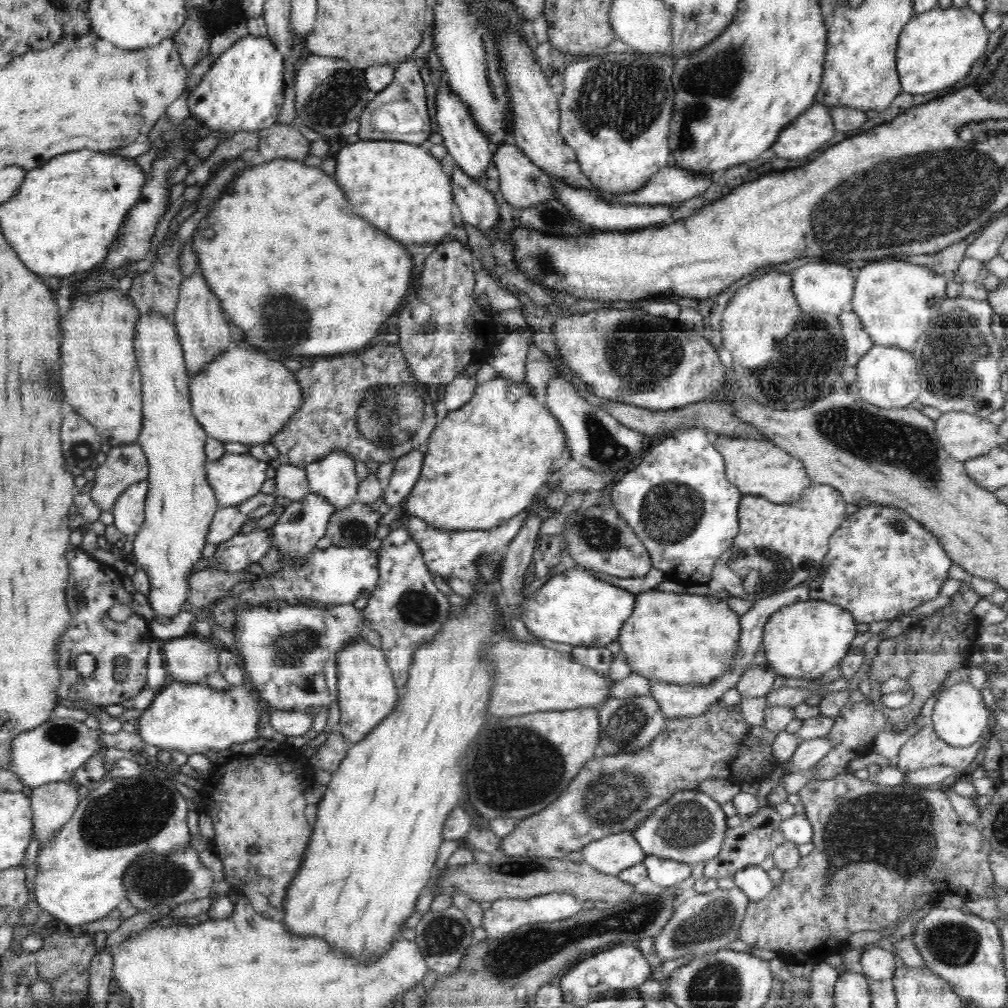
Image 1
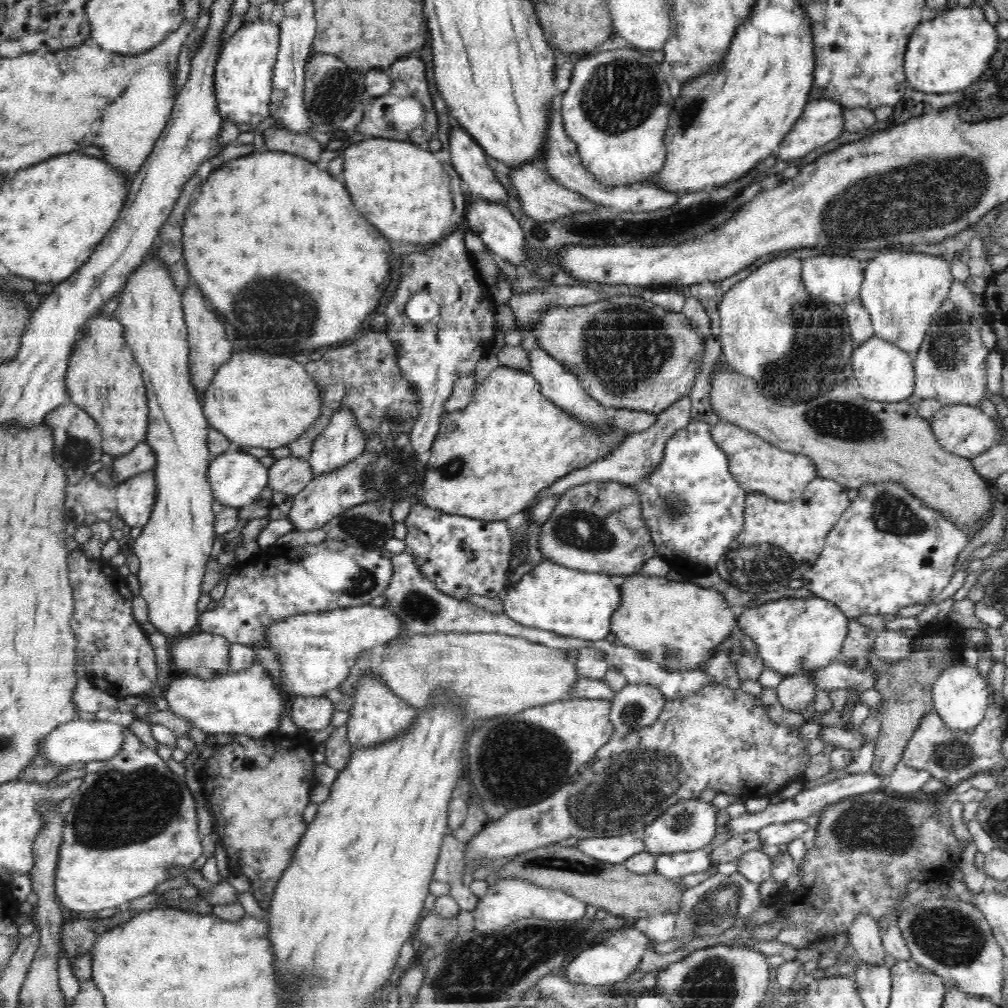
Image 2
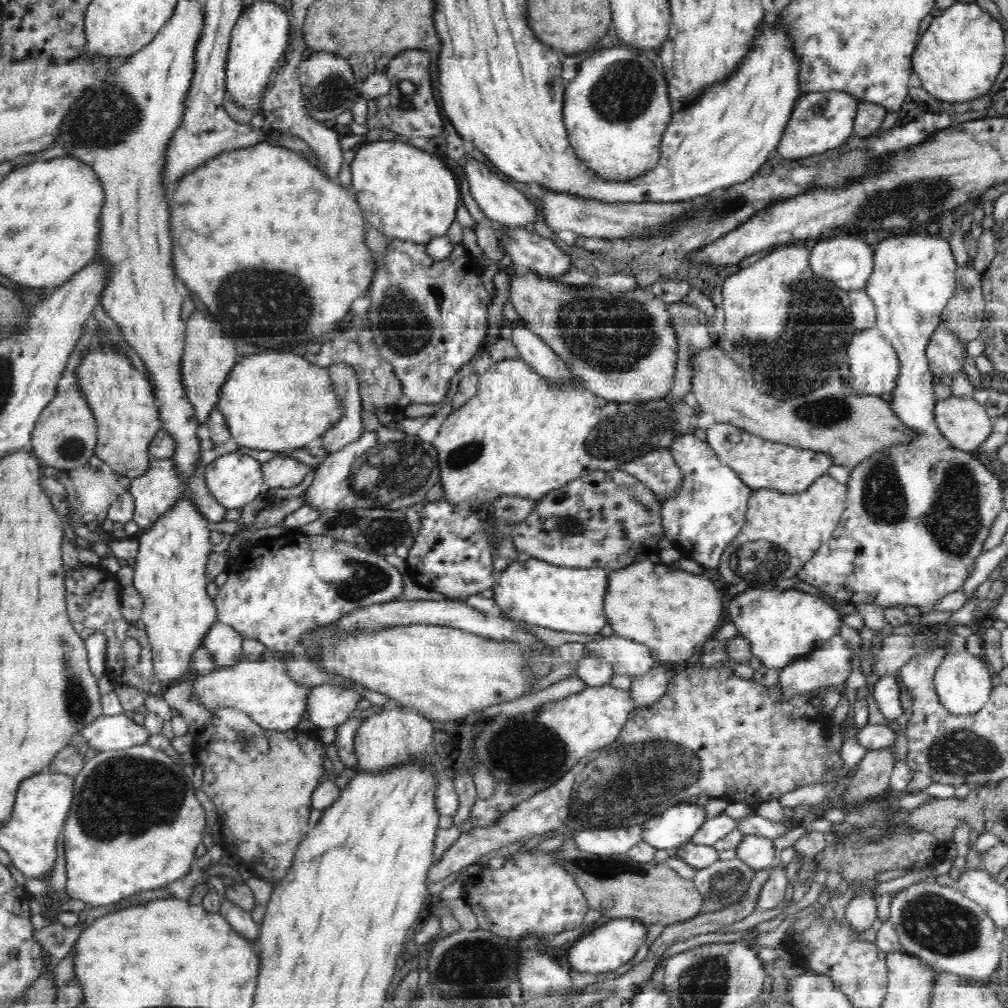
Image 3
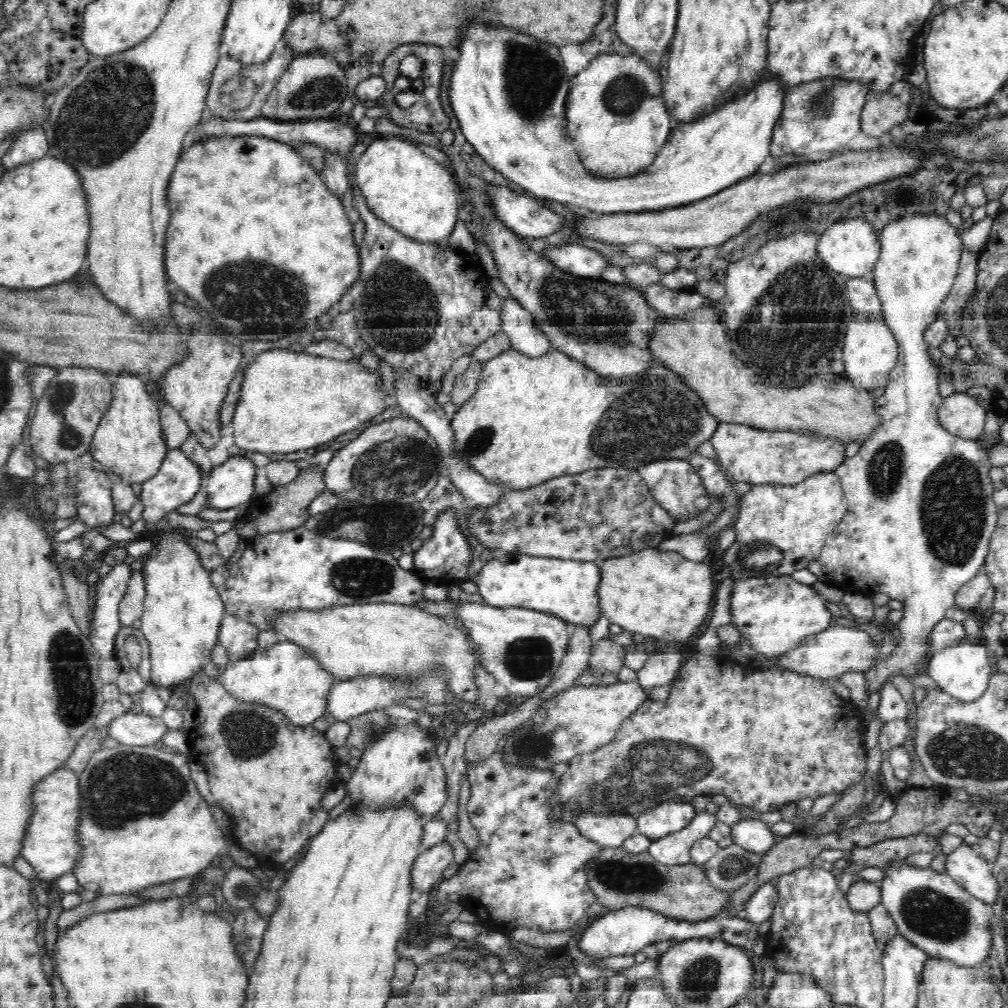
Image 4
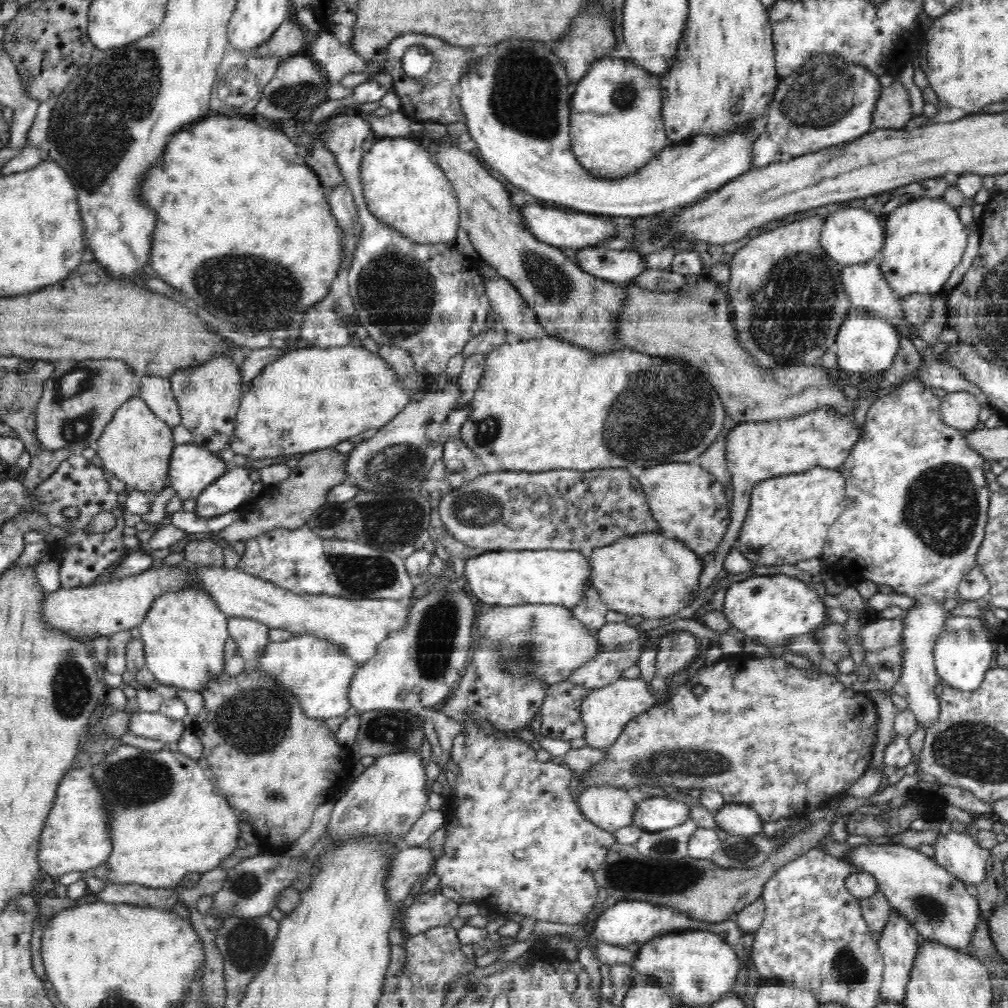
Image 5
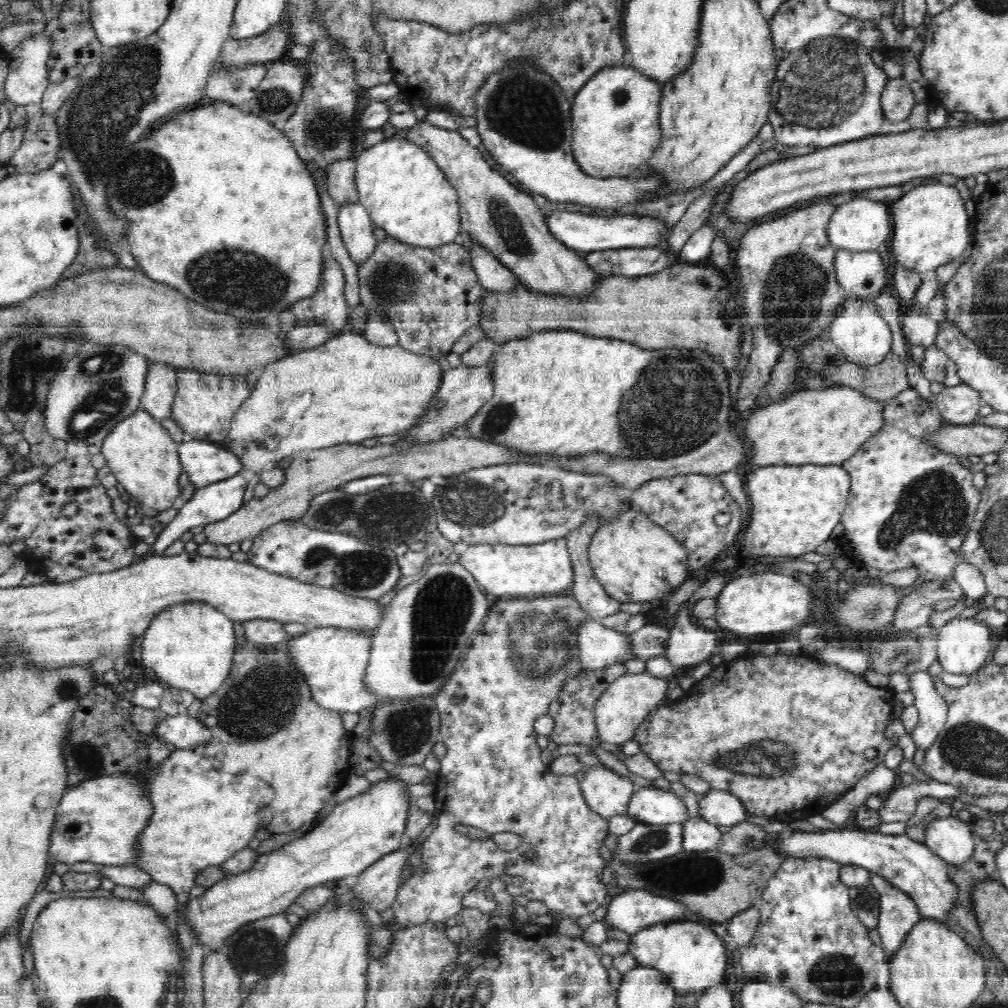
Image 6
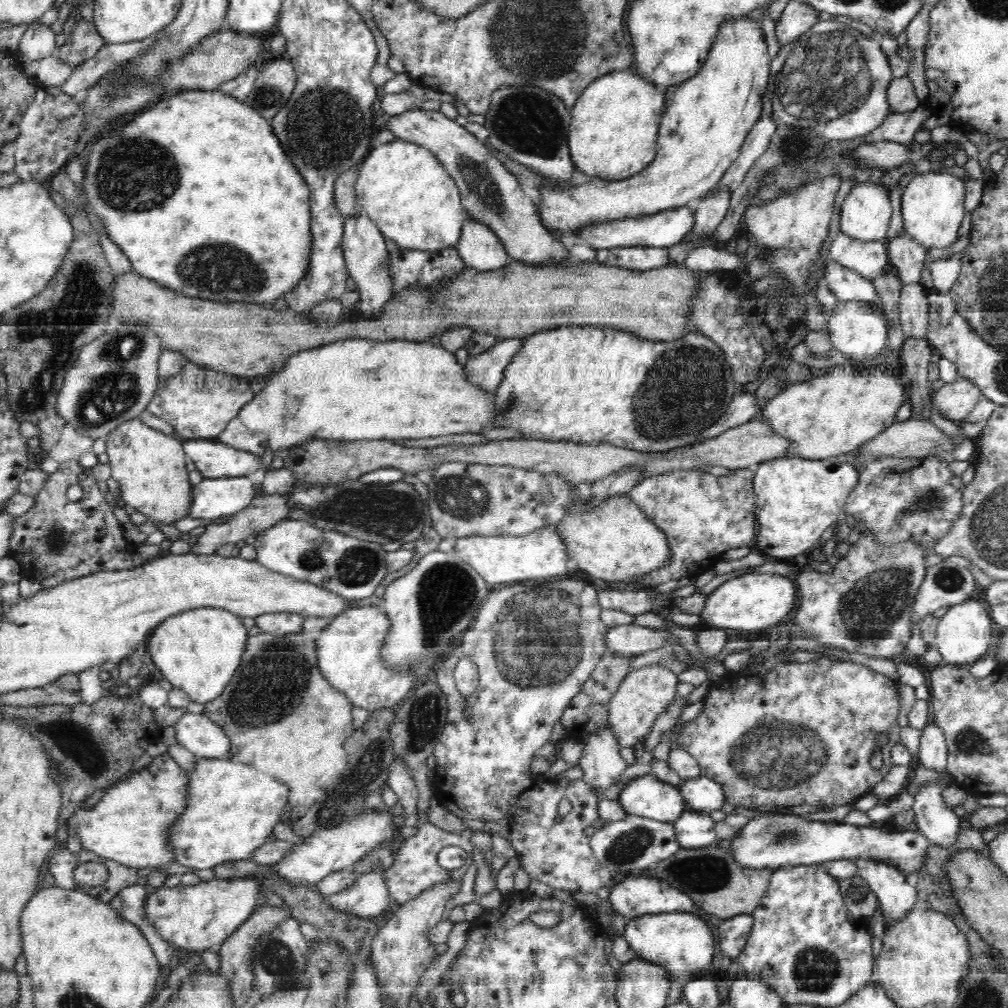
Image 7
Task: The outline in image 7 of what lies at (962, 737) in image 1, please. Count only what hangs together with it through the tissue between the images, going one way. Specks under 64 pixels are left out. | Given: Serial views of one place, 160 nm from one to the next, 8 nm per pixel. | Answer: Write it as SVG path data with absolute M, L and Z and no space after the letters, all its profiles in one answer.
M969 599L962 604L954 604L948 612L939 618L935 643L945 664L972 664L988 652L992 642L992 617L984 601Z

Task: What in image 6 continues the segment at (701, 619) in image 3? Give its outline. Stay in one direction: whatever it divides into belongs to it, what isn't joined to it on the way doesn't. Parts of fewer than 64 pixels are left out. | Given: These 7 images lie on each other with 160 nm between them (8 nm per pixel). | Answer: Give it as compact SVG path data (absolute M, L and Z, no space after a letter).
M640 508L625 509L620 516L601 525L589 541L588 558L596 580L608 595L620 602L662 605L688 579L688 553Z

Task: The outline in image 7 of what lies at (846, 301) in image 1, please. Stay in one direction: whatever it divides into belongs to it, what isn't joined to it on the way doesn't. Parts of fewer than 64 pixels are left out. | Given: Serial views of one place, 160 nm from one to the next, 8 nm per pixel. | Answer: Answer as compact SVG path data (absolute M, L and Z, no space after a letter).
M878 182L851 188L840 210L840 230L854 240L882 240L890 226L890 190Z

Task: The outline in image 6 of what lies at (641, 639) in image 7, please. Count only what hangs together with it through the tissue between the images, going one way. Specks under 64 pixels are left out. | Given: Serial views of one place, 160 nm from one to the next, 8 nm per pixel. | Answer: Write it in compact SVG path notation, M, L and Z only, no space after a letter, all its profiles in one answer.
M598 621L582 622L576 634L578 647L578 661L582 671L601 670L614 663L624 663L630 654L630 635L628 632L618 632L615 629L604 627Z

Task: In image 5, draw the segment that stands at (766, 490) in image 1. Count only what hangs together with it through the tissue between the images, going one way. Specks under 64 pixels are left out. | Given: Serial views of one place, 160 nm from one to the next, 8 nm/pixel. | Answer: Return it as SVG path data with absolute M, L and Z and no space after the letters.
M822 408L800 416L781 417L780 420L737 423L728 431L725 436L725 461L731 474L733 488L731 522L724 533L722 543L716 547L716 552L713 552L713 557L704 561L698 586L701 592L713 583L723 569L730 548L737 544L741 526L750 506L752 488L756 482L816 467L837 469L848 458L852 447L861 439L863 429L856 427L853 414L843 415L839 410Z

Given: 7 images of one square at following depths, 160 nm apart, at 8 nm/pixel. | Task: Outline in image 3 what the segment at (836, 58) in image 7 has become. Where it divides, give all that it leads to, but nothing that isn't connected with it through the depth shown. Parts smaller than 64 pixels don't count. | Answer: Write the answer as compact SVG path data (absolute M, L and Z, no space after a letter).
M828 90L802 93L794 104L790 122L778 146L782 158L804 158L841 147L854 134L854 119L859 101L850 92Z

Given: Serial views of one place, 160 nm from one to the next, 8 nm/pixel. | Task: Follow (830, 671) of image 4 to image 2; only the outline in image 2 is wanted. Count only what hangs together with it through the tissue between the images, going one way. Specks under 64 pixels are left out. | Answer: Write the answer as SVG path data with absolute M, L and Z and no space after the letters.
M816 672L784 677L777 687L778 702L790 712L802 713L816 693L814 674Z

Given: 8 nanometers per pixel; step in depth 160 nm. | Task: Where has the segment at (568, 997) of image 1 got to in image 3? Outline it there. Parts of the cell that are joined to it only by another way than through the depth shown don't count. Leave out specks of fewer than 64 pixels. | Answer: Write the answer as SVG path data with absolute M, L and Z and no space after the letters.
M617 917L583 936L584 938L578 940L574 948L570 950L568 954L570 964L566 966L569 969L573 968L576 972L602 974L602 972L612 972L634 958L640 946L644 946L647 939L647 925L638 917Z

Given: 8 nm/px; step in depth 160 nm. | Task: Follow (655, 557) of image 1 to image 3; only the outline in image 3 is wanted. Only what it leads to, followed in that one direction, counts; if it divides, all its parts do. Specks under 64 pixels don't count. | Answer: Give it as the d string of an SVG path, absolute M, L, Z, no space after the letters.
M692 433L680 435L669 449L683 473L683 484L676 490L674 498L660 500L665 538L674 542L682 551L682 555L703 564L706 570L718 569L723 552L744 526L752 489L740 480L732 468L722 464L705 438L692 436Z

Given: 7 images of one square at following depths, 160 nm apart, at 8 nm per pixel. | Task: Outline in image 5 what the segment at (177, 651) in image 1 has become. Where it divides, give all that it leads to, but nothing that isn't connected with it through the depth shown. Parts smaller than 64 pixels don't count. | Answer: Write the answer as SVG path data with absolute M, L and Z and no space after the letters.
M243 617L229 618L227 626L230 638L238 647L238 655L244 659L246 666L252 666L264 656L266 646L270 644L268 626Z

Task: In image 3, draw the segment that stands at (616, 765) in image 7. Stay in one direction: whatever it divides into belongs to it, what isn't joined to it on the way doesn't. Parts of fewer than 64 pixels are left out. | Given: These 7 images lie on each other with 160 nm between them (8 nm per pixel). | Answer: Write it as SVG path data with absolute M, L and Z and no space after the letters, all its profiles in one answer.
M598 828L581 829L573 832L573 839L580 850L600 854L602 856L625 854L636 844L642 841L642 828Z

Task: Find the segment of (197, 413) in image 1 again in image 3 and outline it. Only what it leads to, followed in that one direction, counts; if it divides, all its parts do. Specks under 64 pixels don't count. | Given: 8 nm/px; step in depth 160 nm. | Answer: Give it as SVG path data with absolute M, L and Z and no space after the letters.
M260 352L243 354L242 360L236 361L228 375L227 382L219 392L216 409L222 411L232 438L238 446L256 448L256 450L290 450L302 448L312 440L320 438L339 422L344 409L343 396L335 392L331 373L326 368L306 361L300 355L291 352Z

